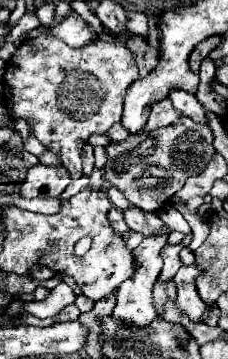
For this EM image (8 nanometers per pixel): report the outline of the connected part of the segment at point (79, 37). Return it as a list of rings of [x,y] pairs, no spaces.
[[[80,16],[66,18],[62,24],[46,28],[46,36],[60,38],[68,46],[74,46],[74,48],[80,48],[80,46],[86,46],[86,44],[98,40],[98,34]]]

